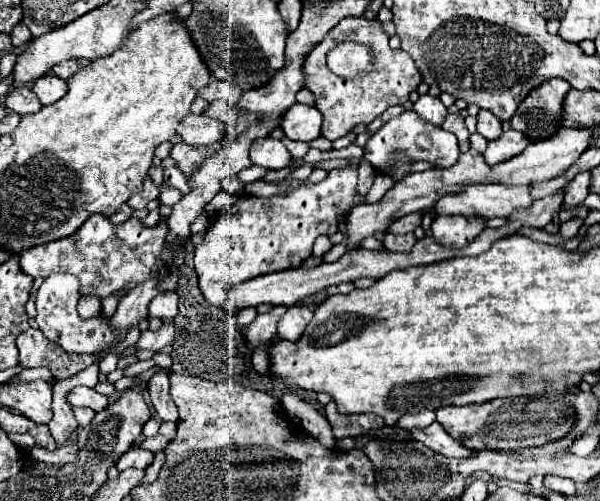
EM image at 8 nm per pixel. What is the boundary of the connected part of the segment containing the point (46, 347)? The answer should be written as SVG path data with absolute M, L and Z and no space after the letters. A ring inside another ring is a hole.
M27 329L23 335L19 335L17 347L21 367L47 367L55 379L73 377L99 361L97 355L63 353L63 349L59 349L59 345L51 345L51 341L47 341L39 329Z

